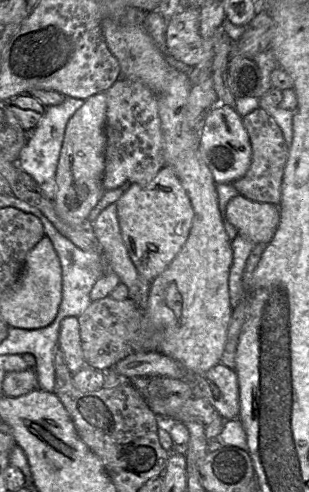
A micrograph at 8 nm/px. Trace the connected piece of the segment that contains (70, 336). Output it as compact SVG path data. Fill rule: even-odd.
M67 317L62 320L58 345L64 354L66 365L72 374L86 365L81 346L78 318Z

